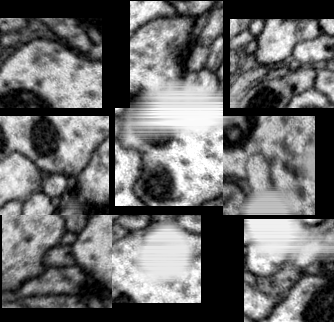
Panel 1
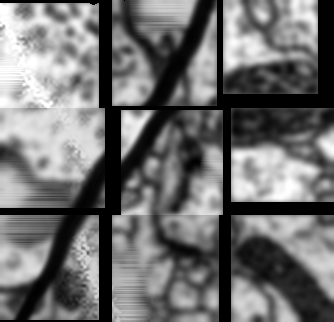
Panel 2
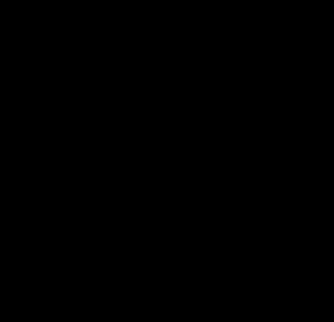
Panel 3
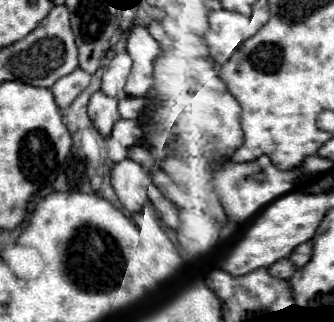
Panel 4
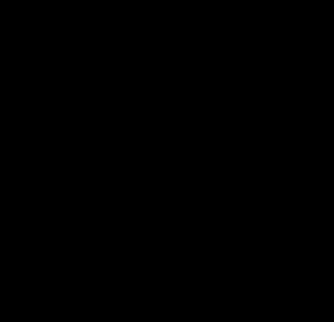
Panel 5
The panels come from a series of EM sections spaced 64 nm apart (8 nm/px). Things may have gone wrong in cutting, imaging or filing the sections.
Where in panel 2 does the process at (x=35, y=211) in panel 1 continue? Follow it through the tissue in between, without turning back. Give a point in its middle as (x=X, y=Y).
(x=184, y=294)

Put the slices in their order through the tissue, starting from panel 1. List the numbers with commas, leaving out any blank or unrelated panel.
1, 4, 2

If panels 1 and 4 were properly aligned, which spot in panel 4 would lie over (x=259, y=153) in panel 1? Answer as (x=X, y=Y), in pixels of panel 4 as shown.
(x=36, y=271)

